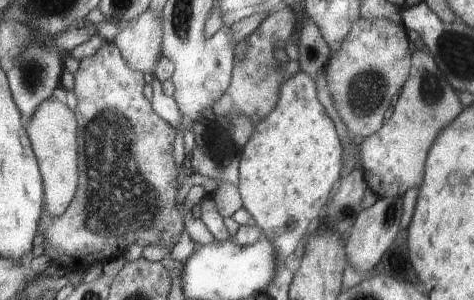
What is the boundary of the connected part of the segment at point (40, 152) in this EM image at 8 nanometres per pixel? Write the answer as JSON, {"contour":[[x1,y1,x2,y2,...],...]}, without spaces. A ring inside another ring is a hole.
{"contour":[[51,96,37,106,25,126,43,178,44,211,50,216,61,215,69,207,78,186,76,115,66,103]]}

